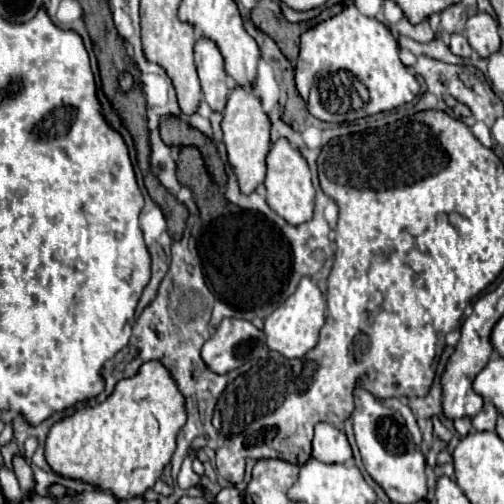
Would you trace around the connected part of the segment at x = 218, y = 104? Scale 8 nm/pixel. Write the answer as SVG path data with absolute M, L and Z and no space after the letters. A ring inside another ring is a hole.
M200 35L194 47L196 69L202 85L202 93L206 103L214 111L224 111L228 101L228 75L224 71L224 57L212 39Z

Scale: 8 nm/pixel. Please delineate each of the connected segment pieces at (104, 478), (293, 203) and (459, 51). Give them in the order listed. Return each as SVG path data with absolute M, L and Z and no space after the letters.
M148 361L132 379L116 383L106 401L56 421L46 439L46 461L62 477L82 479L110 489L116 499L128 501L144 495L176 449L176 435L186 423L184 395L162 363Z
M278 139L270 153L268 153L268 173L266 173L266 203L288 223L300 225L312 219L312 209L314 209L314 185L312 185L312 175L308 161L300 153L300 149L292 147L288 139Z
M450 35L450 49L454 55L460 55L460 57L470 57L472 55L472 47L468 45L468 39L464 35Z

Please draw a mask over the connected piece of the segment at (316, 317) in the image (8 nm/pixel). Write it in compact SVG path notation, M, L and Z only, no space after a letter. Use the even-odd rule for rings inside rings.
M304 277L298 285L298 289L276 309L264 319L264 333L266 333L266 345L272 351L282 353L288 359L300 359L304 357L318 341L320 329L326 323L326 299L320 293L318 285L310 279Z

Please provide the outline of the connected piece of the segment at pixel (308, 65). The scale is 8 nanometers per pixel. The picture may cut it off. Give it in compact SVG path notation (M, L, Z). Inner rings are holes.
M350 5L342 13L318 23L302 35L300 55L296 59L296 89L314 117L328 123L344 123L410 103L418 95L420 85L416 77L408 73L404 63L400 61L398 43L392 37L390 29L380 21L362 15L354 5Z

